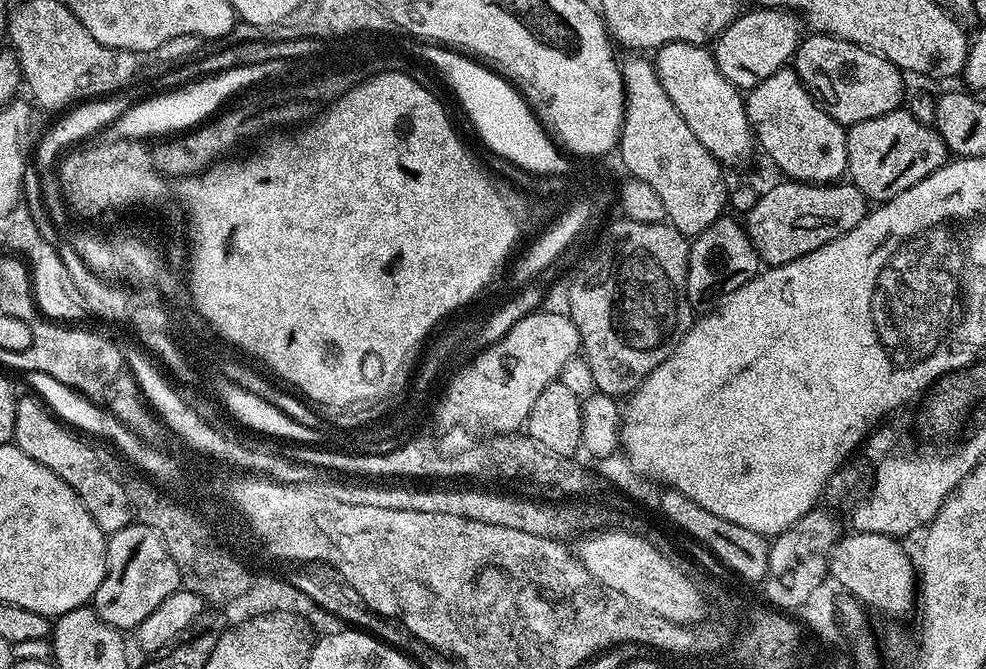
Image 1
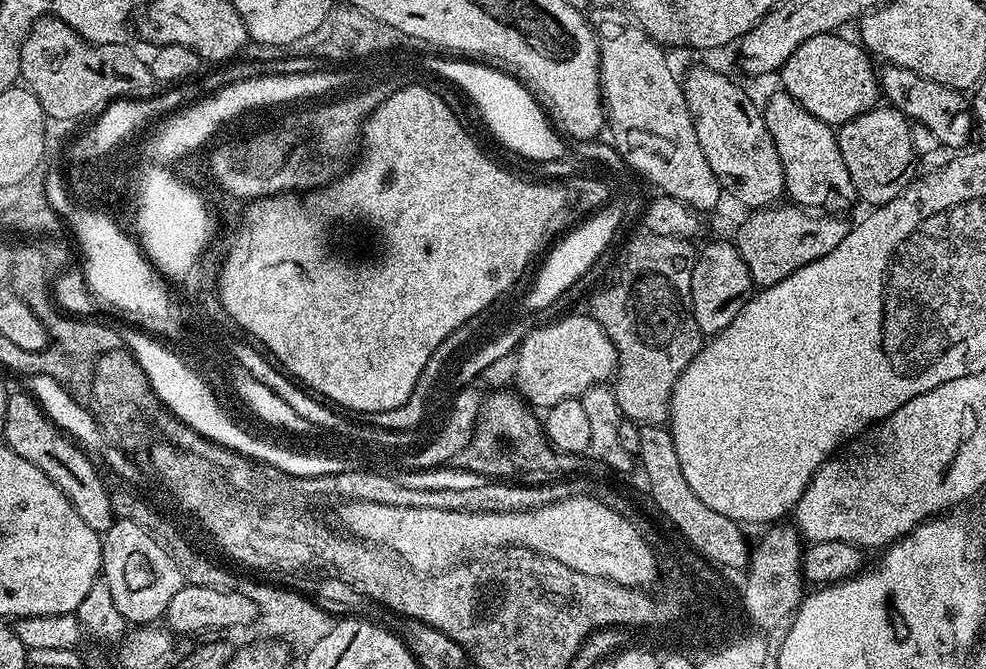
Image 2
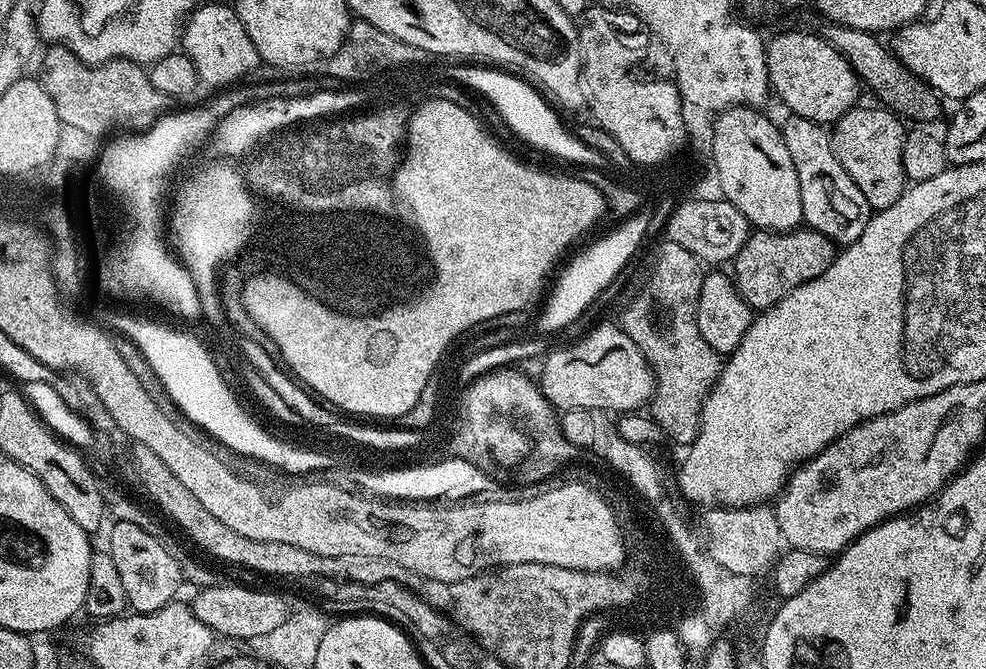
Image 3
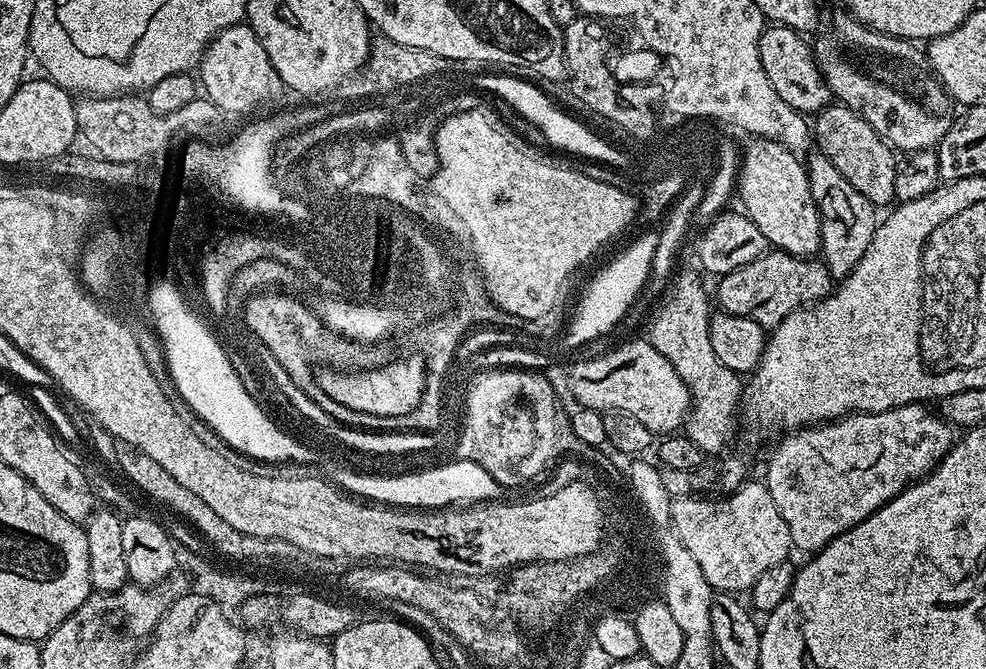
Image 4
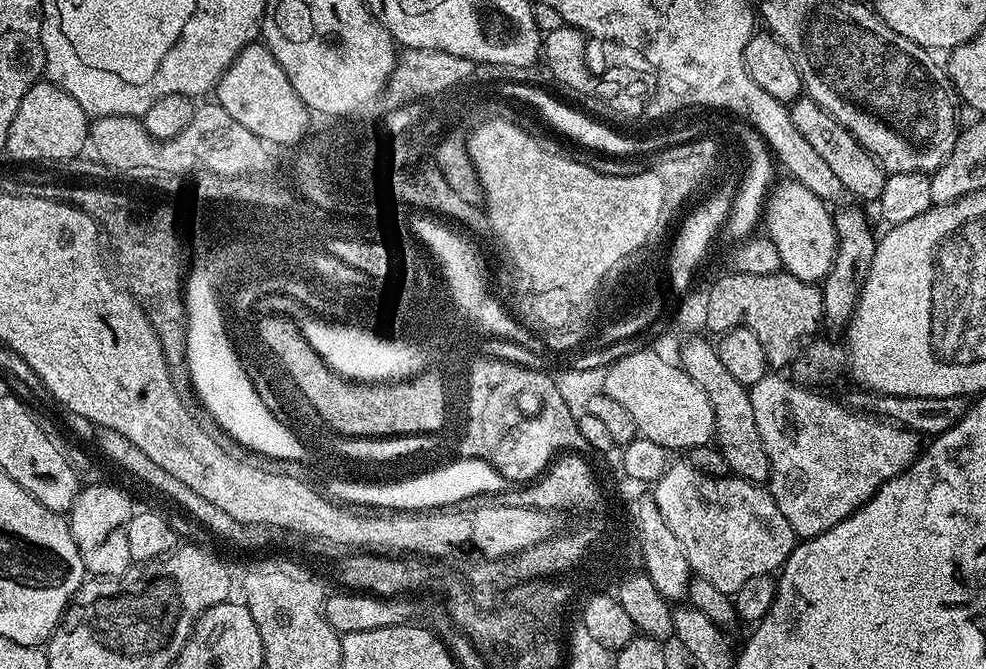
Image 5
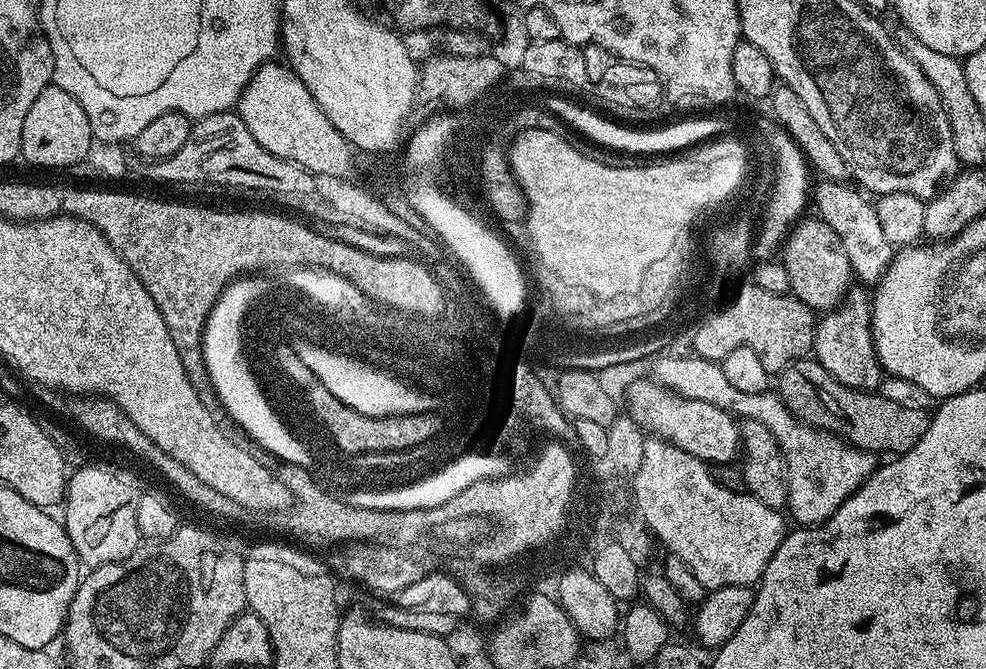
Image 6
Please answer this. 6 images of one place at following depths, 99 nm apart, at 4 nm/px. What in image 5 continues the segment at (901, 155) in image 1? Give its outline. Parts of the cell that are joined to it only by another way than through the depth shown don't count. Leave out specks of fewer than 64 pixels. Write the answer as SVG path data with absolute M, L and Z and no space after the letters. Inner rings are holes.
M807 94L793 100L790 111L794 126L798 126L802 138L806 138L806 142L814 146L815 153L826 162L826 166L834 170L834 178L842 182L845 193L849 197L852 195L860 200L876 202L882 194L886 173L879 162L855 140L851 132L836 123L836 119L826 110L822 110L822 106L818 106L818 102L811 100Z

